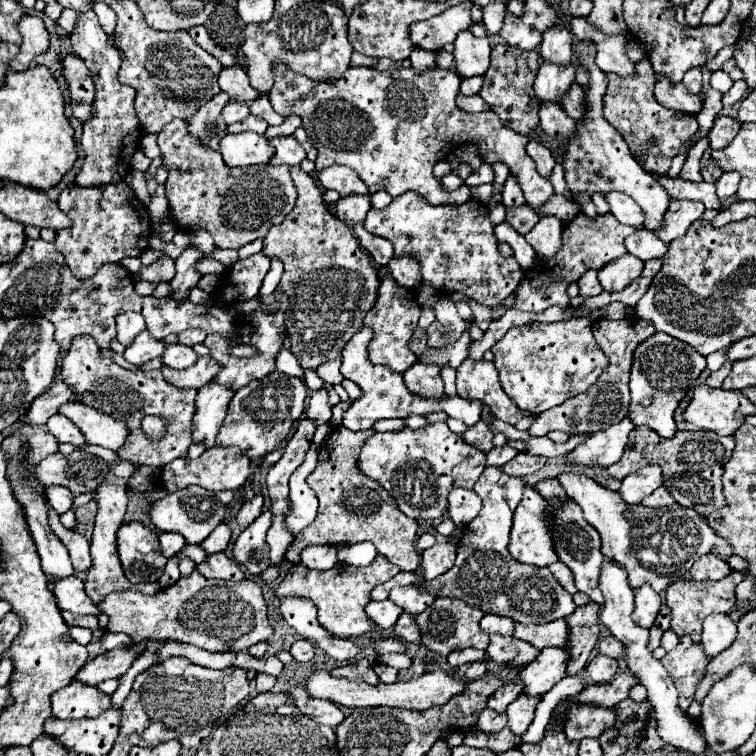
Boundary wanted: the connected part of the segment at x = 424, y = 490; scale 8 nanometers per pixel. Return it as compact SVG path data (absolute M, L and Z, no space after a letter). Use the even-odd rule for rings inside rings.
M445 422L401 432L373 434L357 456L361 474L379 482L397 502L399 510L413 520L437 520L447 512L447 496L453 488L473 488L485 470L485 454L453 434Z

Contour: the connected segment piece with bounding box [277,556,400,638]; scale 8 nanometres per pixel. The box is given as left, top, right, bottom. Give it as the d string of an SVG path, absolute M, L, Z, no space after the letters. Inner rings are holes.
M377 556L373 560L373 564L365 567L335 566L331 570L309 570L301 564L297 564L293 568L291 574L285 576L285 580L279 584L277 588L277 596L285 596L285 594L295 594L295 596L305 596L309 600L315 602L315 606L319 608L319 624L323 628L327 628L331 634L335 636L361 636L369 630L373 630L373 620L369 620L369 616L365 616L365 606L371 602L371 590L377 584L383 584L399 573L399 567L389 564L386 558Z

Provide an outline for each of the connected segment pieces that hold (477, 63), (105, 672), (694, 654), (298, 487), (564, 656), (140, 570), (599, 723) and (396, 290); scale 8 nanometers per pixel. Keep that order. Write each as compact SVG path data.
M469 30L461 32L455 40L455 68L461 78L481 76L489 68L491 44L489 38L475 38Z
M139 642L139 644L131 644L127 648L115 648L115 650L109 650L101 656L97 656L95 660L87 662L79 674L77 674L77 682L83 682L83 684L99 684L103 680L109 680L109 678L119 678L123 676L131 664L145 652L145 642Z
M683 636L675 650L667 652L661 658L661 664L673 678L677 692L679 692L679 706L683 710L689 708L693 702L693 694L697 688L697 682L705 674L707 664L711 662L709 656L705 656L705 650L699 642L693 642L691 636Z
M311 444L309 452L305 456L305 462L291 474L291 482L289 482L291 514L285 518L285 522L293 534L299 534L317 516L317 496L305 482L305 478L313 472L313 468L317 464L317 454L319 454L319 446Z
M547 646L541 650L535 662L521 670L521 682L527 696L543 696L561 678L565 678L565 664L569 662L569 652L565 648Z
M139 522L123 524L117 532L119 558L129 582L159 582L167 558L159 548L159 532Z
M571 704L565 714L565 734L569 740L599 738L601 732L613 728L617 722L615 708L601 708L597 704Z
M385 278L383 284L379 286L379 296L377 296L377 304L373 306L373 312L369 312L369 316L365 316L365 324L369 328L373 328L373 332L375 332L375 336L369 344L369 358L373 364L385 364L393 372L401 374L409 366L413 366L413 362L417 362L417 356L407 348L407 344L413 336L413 330L417 328L419 314L421 314L421 306L417 306L413 292L399 288L393 278Z

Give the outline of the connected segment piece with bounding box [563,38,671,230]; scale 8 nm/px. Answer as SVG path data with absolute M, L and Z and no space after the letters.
M591 38L585 40L577 40L575 46L577 56L581 56L581 62L585 64L585 68L589 68L589 88L585 88L585 100L589 100L589 112L577 120L577 140L569 140L567 146L567 154L565 154L565 180L571 188L571 194L595 194L595 192L623 192L627 196L631 196L645 212L645 228L649 230L657 230L663 224L663 214L669 208L669 194L665 192L665 188L651 176L647 174L637 160L633 160L625 140L621 138L621 134L603 118L603 96L607 90L607 80L605 80L605 72L599 70L599 66L595 64L595 42Z

